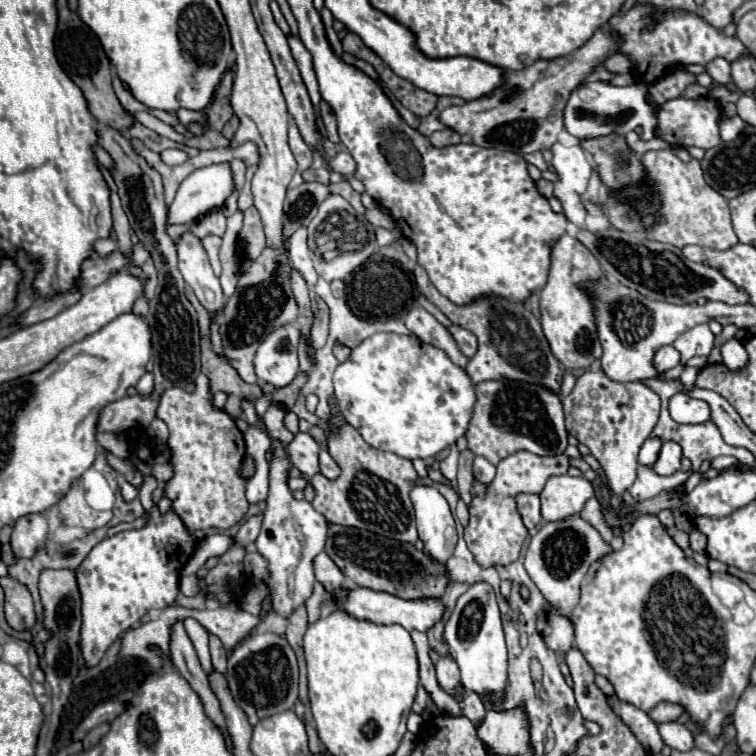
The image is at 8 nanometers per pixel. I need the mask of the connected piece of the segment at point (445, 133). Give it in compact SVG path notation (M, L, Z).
M441 129L441 131L435 131L429 141L435 145L435 147L447 147L447 145L457 145L461 143L461 137L453 131L453 129Z

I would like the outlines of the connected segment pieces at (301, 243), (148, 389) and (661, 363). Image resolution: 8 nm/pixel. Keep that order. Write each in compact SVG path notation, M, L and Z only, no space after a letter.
M301 227L293 237L291 237L291 259L295 269L301 273L301 277L307 281L309 287L317 283L317 271L313 269L313 261L309 257L309 247L307 247L307 229Z
M145 373L145 375L139 379L139 383L135 385L135 389L137 389L137 393L139 393L141 397L149 397L149 395L155 391L153 375L151 375L151 373Z
M663 345L653 355L653 367L657 371L667 371L667 369L671 369L675 365L679 365L679 353L677 353L677 349L673 345Z

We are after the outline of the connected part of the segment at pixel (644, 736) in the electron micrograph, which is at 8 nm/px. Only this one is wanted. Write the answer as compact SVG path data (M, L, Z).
M615 695L609 697L609 705L625 721L625 725L629 725L633 735L641 741L641 745L645 745L645 749L649 749L651 755L661 753L663 741L657 733L655 721L647 713L643 713L641 709L637 709L637 707L625 703L625 701L619 701Z

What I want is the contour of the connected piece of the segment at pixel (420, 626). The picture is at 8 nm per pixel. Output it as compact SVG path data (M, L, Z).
M349 585L351 593L347 597L347 601L343 603L343 609L357 617L357 619L367 619L367 621L373 621L373 623L381 623L381 625L391 625L391 623L399 623L401 627L405 627L407 631L427 631L431 629L437 621L441 621L443 613L445 613L445 605L441 599L435 599L435 597L421 597L417 601L405 601L397 595L391 595L391 593L383 593L383 591L371 591L371 589L363 589L363 587L357 587L357 585Z

